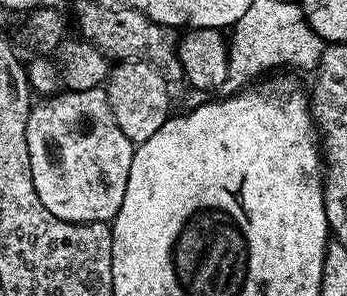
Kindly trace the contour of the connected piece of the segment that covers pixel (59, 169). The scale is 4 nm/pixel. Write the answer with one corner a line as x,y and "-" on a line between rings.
106,89
67,90
36,101
29,112
29,164
41,204
66,222
110,223
125,200
135,146
117,128

